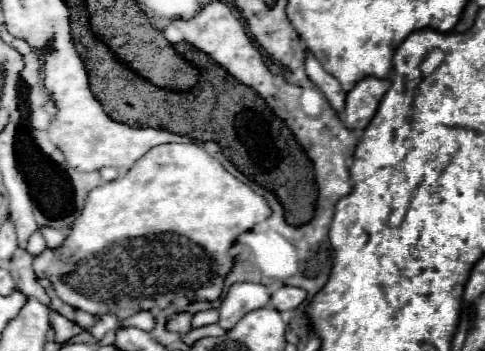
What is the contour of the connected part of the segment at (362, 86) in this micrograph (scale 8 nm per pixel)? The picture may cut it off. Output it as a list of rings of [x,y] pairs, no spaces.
[[[367,76],[359,80],[351,92],[347,92],[345,100],[345,114],[343,120],[347,128],[365,128],[369,120],[373,118],[373,112],[377,110],[377,104],[381,102],[381,96],[389,88],[387,78],[375,78]]]

